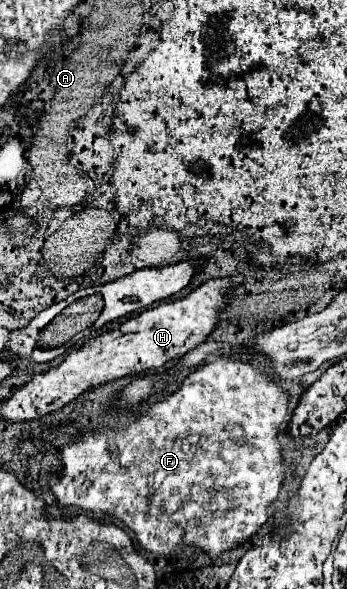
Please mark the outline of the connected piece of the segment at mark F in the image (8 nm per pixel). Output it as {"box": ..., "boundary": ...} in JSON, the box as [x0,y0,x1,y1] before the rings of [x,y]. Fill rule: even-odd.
{"box":[51,358,289,560],"boundary":[[[219,358],[215,362],[203,364],[201,368],[193,370],[175,394],[171,394],[159,404],[153,404],[151,410],[141,420],[131,424],[127,430],[107,432],[107,434],[85,432],[85,436],[77,436],[75,442],[65,446],[61,452],[61,468],[57,472],[57,478],[51,480],[51,490],[57,496],[59,506],[63,508],[75,506],[95,518],[101,518],[101,514],[117,518],[119,522],[123,522],[127,528],[131,528],[137,534],[137,540],[145,550],[151,550],[155,554],[173,554],[179,550],[179,546],[187,544],[187,546],[201,548],[215,560],[223,550],[229,550],[237,546],[239,542],[247,540],[269,520],[267,506],[269,502],[277,500],[277,494],[279,494],[279,488],[285,476],[283,466],[281,466],[281,444],[277,442],[277,432],[281,430],[281,422],[285,420],[287,402],[289,402],[289,396],[273,380],[269,380],[261,368],[251,366],[247,362],[231,360],[231,358]]]}

